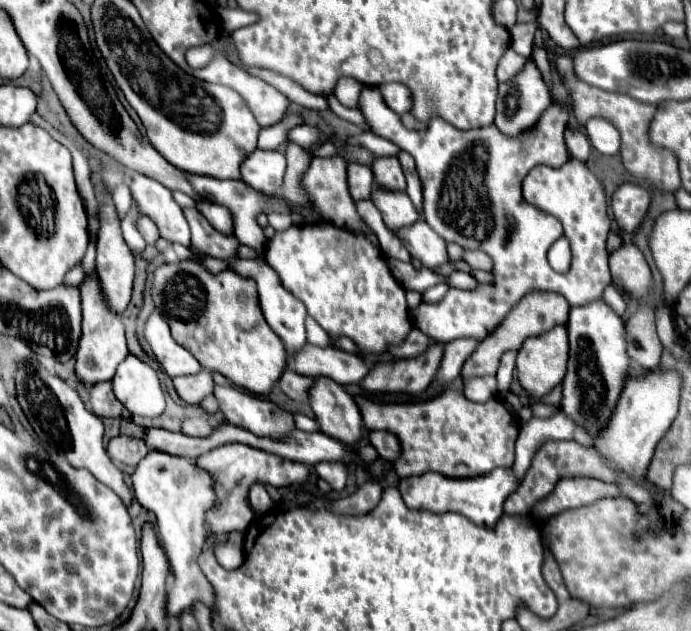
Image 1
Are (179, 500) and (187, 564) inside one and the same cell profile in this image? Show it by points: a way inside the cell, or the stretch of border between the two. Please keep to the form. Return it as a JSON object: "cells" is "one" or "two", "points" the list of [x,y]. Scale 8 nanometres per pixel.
{"cells":"one","points":[[177,531]]}

